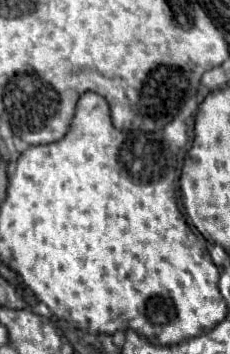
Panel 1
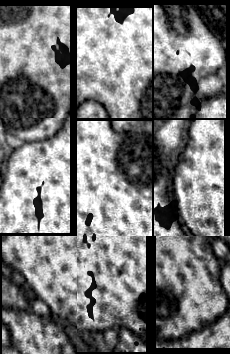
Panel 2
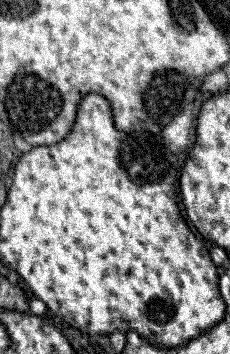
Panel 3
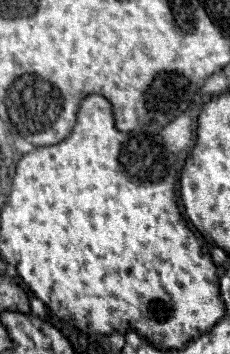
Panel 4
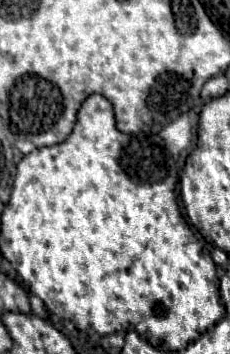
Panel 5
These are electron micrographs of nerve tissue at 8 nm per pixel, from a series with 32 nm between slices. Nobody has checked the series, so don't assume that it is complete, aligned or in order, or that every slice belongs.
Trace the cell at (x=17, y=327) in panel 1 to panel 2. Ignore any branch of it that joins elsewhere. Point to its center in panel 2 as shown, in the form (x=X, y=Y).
(x=45, y=349)

